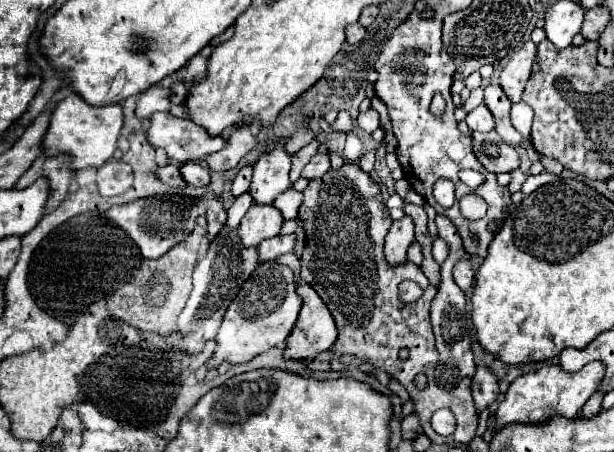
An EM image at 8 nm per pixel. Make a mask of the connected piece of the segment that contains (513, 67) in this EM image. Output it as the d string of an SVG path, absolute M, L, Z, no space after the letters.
M528 40L512 56L512 60L506 64L506 68L500 72L500 86L512 102L520 102L522 90L530 78L534 56L536 56L536 44L532 40Z

